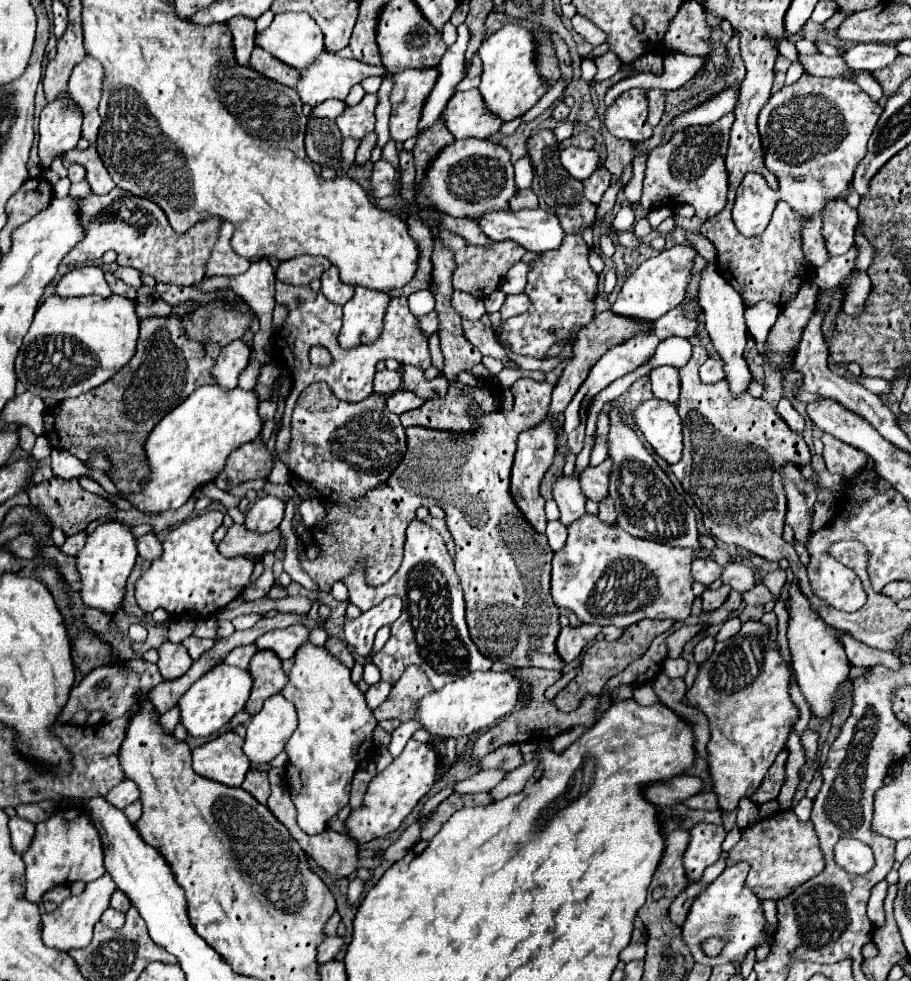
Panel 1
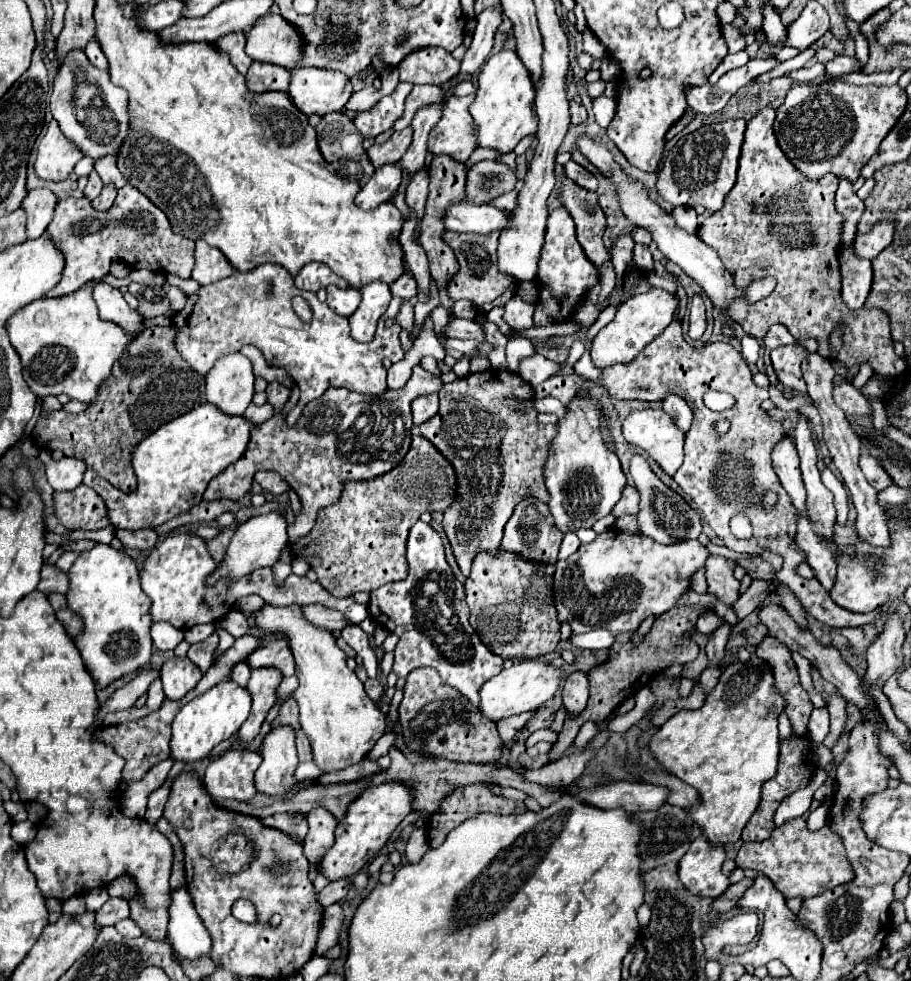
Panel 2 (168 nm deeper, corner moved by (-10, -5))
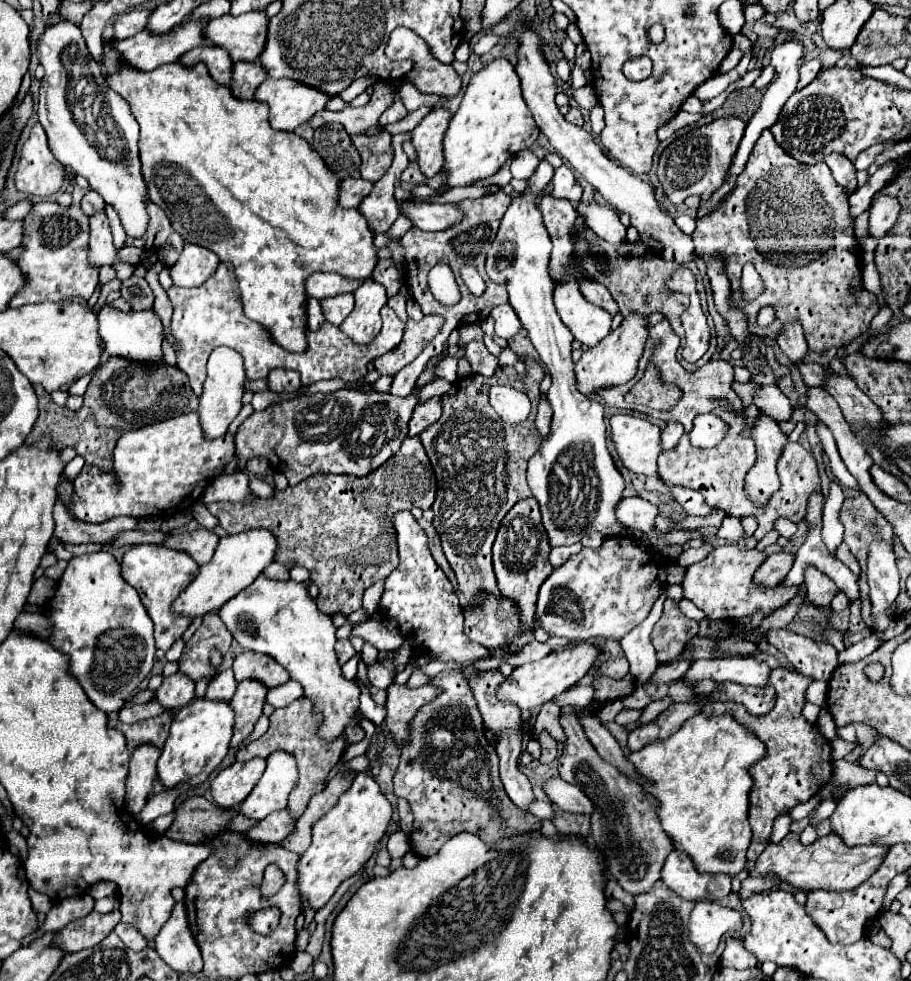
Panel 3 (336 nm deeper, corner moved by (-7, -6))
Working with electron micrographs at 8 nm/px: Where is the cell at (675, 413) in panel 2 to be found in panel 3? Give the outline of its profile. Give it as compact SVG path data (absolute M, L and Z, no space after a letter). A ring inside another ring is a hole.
M667 421L663 433L661 433L661 439L663 439L663 447L665 449L671 449L675 447L675 443L679 441L679 437L683 435L683 425L677 423L677 421Z

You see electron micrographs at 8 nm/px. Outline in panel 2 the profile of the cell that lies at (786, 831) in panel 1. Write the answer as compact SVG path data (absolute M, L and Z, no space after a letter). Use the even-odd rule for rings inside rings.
M794 818L780 828L774 828L772 836L764 842L742 844L736 856L736 866L744 870L752 868L752 870L762 872L766 878L772 880L772 884L778 890L782 890L786 898L818 896L854 878L852 864L846 858L846 852L838 834L834 834L830 826L824 826L818 832L810 832L806 828L804 818Z

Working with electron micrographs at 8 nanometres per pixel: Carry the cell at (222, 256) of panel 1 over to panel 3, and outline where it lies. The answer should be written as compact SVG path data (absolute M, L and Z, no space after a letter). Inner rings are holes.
M185 243L177 263L171 267L173 283L179 287L199 287L219 267L219 257L205 247Z

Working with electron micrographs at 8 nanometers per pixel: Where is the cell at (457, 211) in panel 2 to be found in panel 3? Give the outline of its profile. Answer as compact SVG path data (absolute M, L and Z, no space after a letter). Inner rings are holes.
M415 203L403 205L403 213L409 215L415 227L423 231L443 231L457 225L465 213L453 203Z

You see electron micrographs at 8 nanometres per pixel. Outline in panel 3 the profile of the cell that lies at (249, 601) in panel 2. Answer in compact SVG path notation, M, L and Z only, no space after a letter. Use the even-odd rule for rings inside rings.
M249 529L249 531L241 531L237 535L221 537L213 559L207 565L201 565L199 575L175 599L173 611L177 615L199 617L199 615L209 613L211 609L223 607L229 599L233 599L247 585L251 585L267 565L271 565L275 561L275 551L277 551L277 539L267 529Z

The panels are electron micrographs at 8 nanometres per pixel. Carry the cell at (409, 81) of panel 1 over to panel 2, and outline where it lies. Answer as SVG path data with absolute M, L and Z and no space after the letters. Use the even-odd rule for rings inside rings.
M408 126L406 130L402 132L394 132L384 144L374 144L368 148L368 158L370 162L380 168L384 164L394 164L402 158L402 154L406 152L406 148L410 146L410 134L412 134L412 128Z

